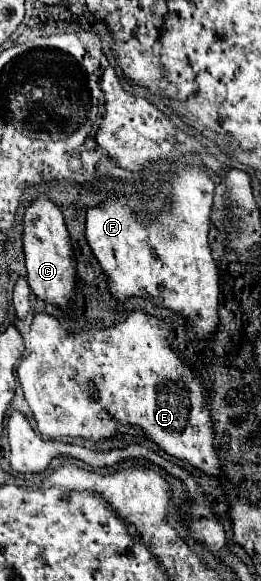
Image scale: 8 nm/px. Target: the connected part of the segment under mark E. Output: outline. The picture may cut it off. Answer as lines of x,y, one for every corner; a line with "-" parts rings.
135,311
131,313
129,319
125,319
123,323
111,327
111,329
99,329
99,327
89,327
85,331
81,331
79,335
69,335
63,325
51,317
51,315
35,315
33,323
31,323
31,333
29,333
29,355
21,361
21,365
17,367
17,377
21,381
21,387
23,387
23,395
31,407
31,413
33,413
33,419
37,421
37,429
41,435
45,437
51,437
51,439
59,439
59,437
81,437
81,439
91,439
91,441
103,441
103,439
111,439
111,437
117,437
117,435
123,435
127,433
127,427
139,427
143,429
143,433
155,443
159,445
167,455
175,457
175,459
185,459
189,465
193,465
195,469
207,473
209,477
219,477
221,475
221,465
217,463
217,449
213,445
213,425
211,425
211,419
209,419
209,409
207,409
207,403
205,403
205,395
203,395
203,389
201,389
201,383
199,379
193,375
191,367
169,347
169,339
173,337
173,325
163,321
163,319
155,319
155,317
149,317
147,313
141,313
141,311

